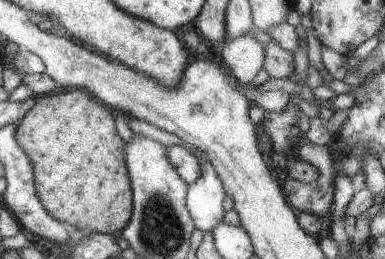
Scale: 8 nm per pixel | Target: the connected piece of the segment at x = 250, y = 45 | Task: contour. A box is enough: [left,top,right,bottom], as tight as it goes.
[219,31,265,86]

